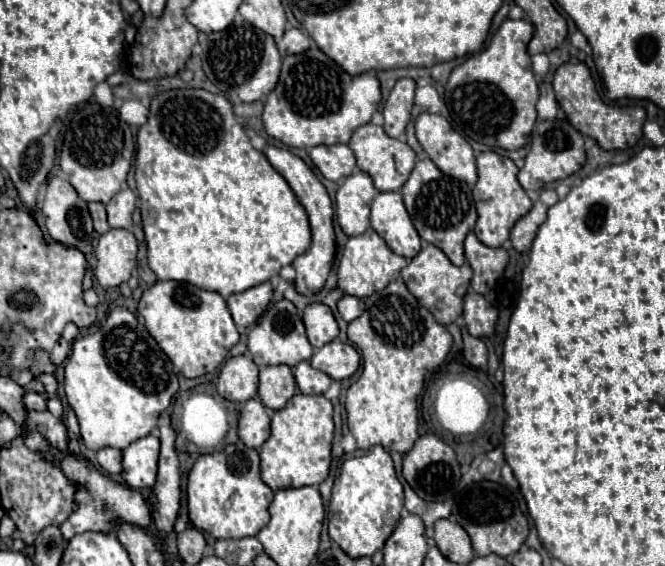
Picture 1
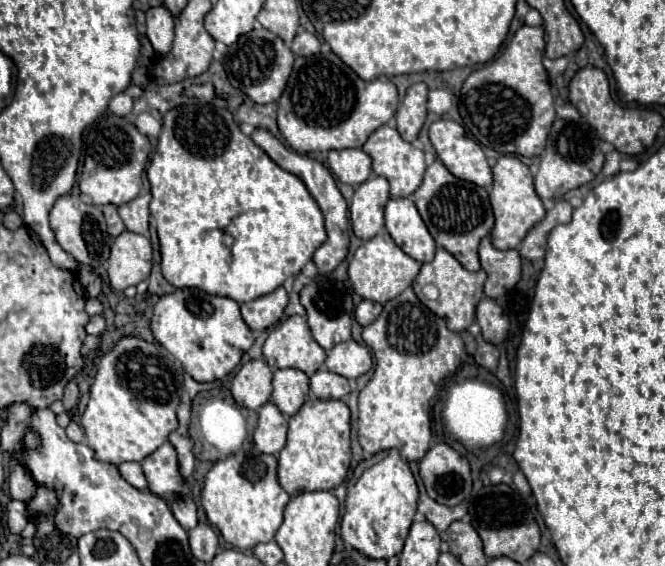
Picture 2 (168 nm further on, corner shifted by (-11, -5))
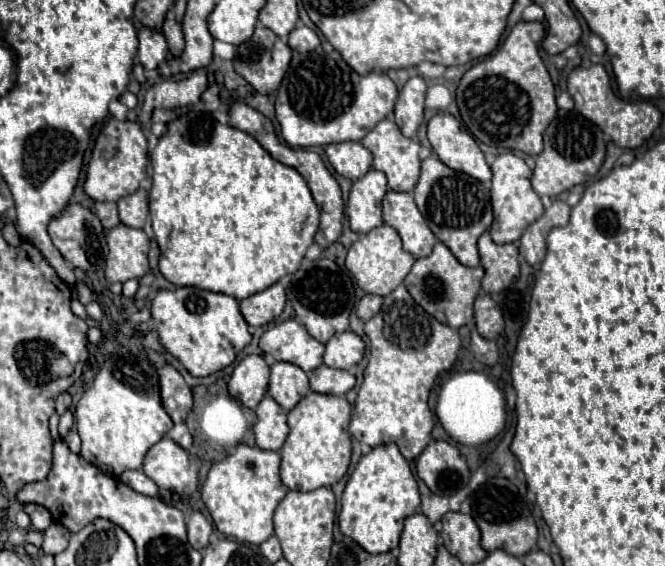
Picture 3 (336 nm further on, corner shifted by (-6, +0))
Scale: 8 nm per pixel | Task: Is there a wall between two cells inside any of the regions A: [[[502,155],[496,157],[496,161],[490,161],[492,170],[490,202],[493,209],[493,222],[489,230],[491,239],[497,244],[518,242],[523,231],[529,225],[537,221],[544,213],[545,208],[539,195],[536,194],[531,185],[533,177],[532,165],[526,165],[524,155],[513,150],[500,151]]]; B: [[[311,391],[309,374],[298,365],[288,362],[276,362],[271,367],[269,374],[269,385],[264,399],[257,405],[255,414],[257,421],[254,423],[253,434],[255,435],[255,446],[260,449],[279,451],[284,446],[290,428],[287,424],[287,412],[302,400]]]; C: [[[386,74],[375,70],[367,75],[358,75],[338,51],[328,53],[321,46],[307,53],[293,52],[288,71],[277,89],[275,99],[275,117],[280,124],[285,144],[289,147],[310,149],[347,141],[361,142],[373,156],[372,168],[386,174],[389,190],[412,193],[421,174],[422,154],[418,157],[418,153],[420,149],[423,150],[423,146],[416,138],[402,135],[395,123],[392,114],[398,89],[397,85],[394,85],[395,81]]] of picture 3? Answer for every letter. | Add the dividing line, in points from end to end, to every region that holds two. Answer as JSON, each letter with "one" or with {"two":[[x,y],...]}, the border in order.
{"A":"one","B":{"two":[[267,394],[277,403],[286,412]]},"C":{"two":[[391,117],[383,118],[361,142]]}}

